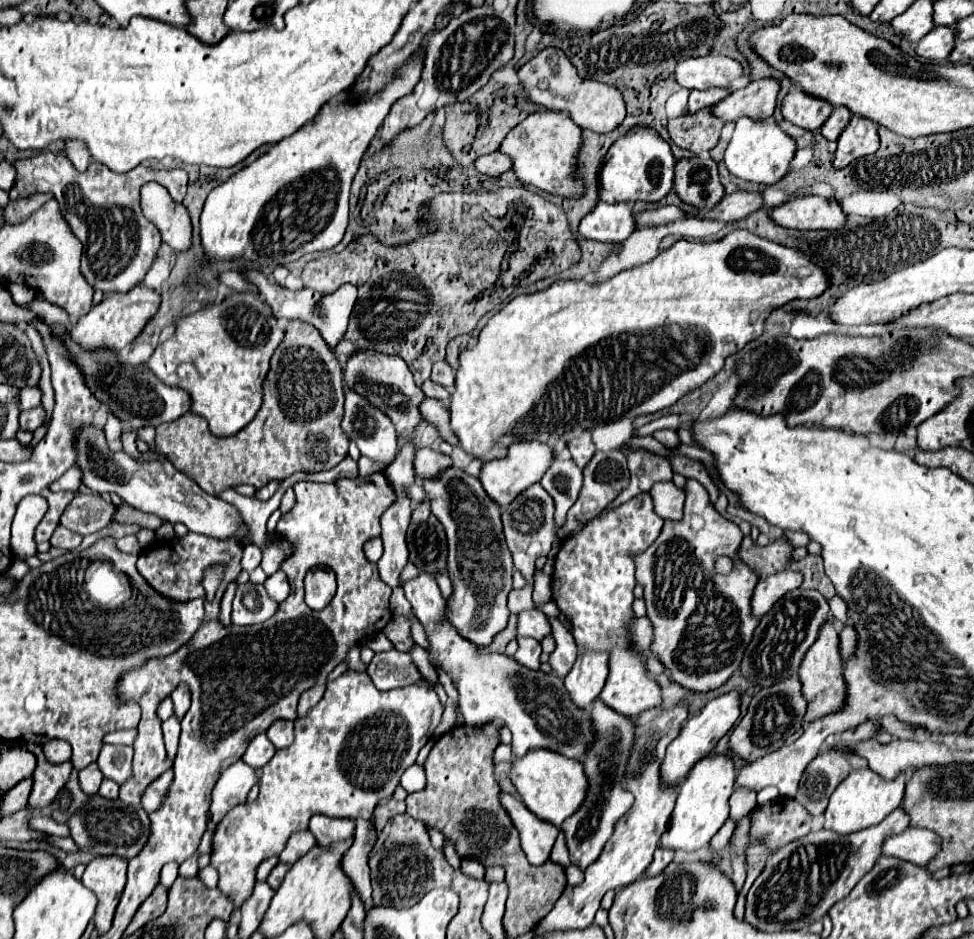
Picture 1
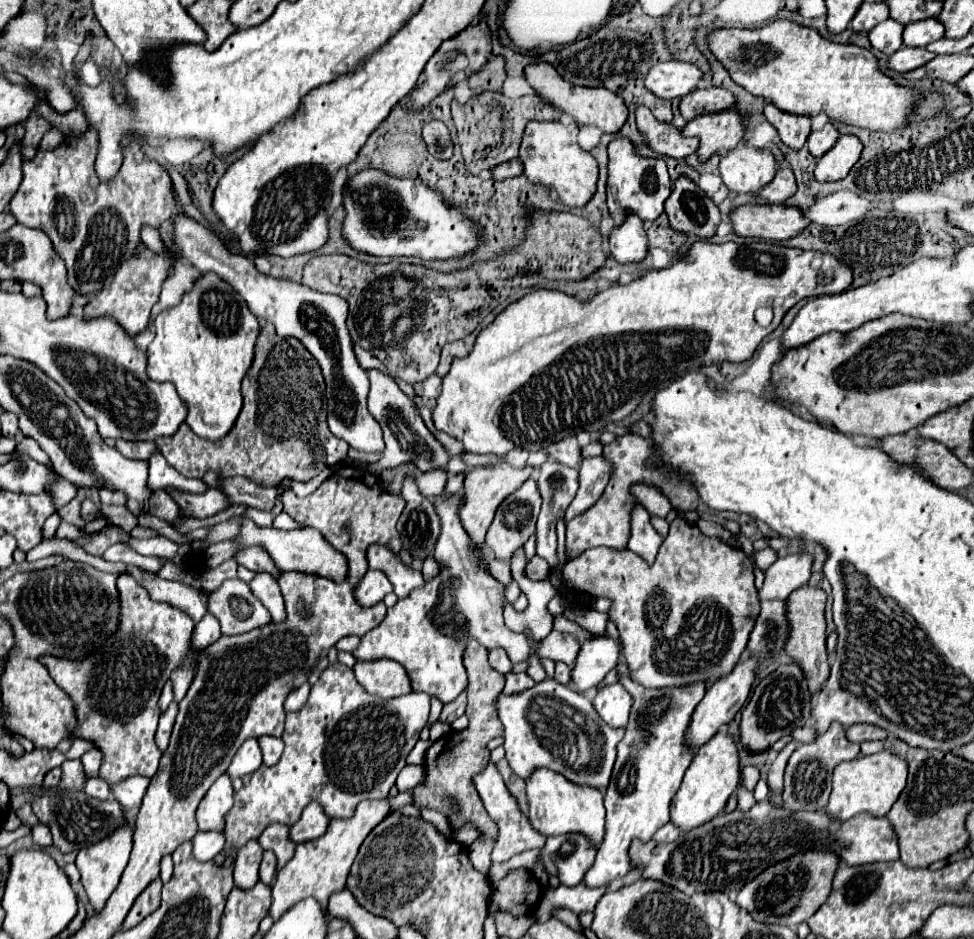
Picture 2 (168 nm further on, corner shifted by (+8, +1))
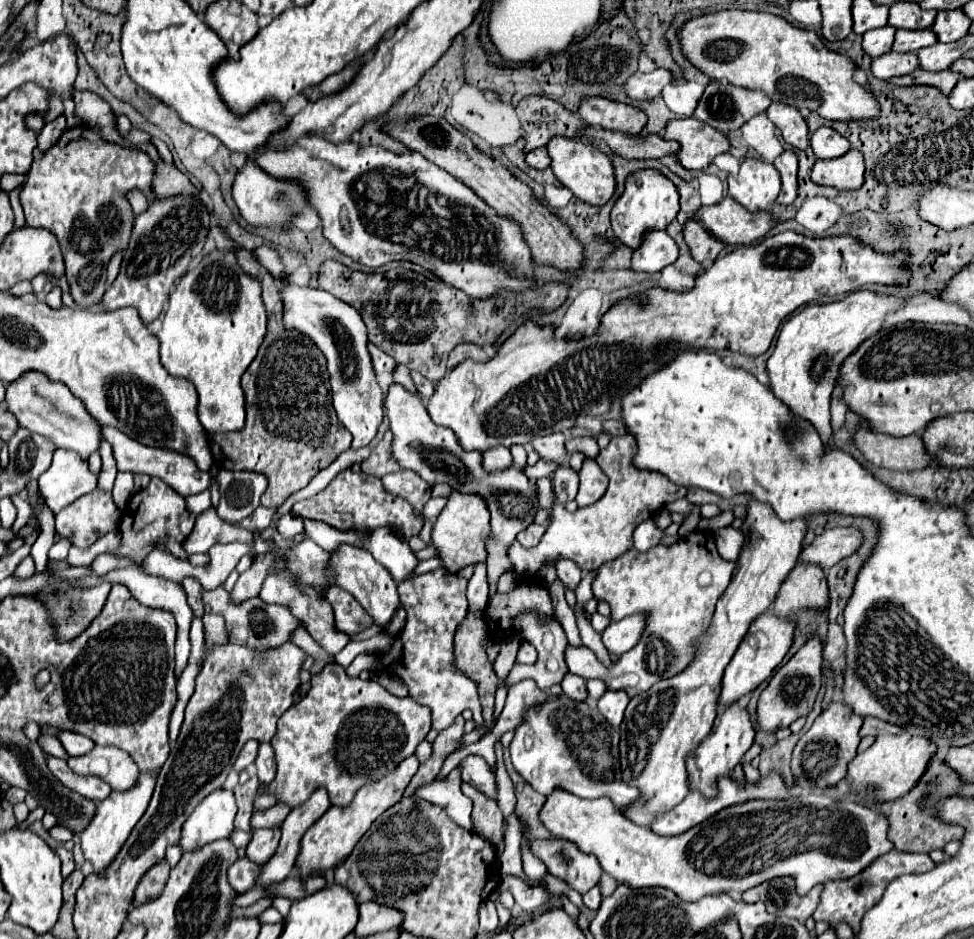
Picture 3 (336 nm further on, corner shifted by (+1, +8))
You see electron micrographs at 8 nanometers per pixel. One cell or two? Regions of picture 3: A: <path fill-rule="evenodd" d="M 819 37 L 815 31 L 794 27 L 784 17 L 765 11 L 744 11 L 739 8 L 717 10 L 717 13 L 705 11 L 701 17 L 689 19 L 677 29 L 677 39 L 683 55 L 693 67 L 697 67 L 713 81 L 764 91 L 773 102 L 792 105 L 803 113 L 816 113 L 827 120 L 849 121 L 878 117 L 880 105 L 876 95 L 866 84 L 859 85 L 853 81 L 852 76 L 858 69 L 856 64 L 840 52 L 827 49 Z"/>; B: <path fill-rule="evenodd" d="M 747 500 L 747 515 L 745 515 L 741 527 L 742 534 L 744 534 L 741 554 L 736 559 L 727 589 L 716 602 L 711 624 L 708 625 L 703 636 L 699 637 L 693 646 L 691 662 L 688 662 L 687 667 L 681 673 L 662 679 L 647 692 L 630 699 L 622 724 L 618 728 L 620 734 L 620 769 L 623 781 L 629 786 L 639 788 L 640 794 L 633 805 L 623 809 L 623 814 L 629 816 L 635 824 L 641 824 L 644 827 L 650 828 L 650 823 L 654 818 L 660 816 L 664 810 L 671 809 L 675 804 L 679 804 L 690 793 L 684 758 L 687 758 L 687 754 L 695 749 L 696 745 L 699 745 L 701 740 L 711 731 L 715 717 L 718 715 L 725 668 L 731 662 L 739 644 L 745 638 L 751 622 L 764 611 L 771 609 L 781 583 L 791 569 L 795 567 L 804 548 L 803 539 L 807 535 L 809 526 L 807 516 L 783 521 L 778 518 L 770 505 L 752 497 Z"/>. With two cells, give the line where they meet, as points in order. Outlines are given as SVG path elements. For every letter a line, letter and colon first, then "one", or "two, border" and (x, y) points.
A: one
B: one

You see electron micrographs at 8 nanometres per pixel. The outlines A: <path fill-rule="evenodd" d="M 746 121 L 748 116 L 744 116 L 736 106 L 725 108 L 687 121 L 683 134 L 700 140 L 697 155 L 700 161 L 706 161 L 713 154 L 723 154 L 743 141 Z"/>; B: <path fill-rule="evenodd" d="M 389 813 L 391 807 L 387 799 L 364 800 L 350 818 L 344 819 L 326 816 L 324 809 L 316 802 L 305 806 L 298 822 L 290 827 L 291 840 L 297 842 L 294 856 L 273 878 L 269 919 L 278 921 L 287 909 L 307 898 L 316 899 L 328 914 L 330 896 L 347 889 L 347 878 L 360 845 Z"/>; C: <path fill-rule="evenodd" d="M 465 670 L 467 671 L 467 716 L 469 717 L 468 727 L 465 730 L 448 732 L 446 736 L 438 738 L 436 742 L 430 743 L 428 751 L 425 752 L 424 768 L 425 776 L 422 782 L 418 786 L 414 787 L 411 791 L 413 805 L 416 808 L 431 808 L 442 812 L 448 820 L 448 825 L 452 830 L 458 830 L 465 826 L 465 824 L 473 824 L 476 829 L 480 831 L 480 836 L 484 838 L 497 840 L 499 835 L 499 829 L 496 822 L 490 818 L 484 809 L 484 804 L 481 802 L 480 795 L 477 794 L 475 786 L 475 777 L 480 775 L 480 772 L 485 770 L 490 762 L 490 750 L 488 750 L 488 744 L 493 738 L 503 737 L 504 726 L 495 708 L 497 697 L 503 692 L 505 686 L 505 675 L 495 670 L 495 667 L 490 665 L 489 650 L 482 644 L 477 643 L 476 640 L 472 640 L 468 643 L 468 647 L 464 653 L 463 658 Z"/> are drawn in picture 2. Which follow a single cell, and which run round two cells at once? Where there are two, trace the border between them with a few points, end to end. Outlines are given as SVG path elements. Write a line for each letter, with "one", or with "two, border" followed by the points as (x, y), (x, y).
A: one
B: two, border (331, 819), (322, 835), (297, 843)
C: one

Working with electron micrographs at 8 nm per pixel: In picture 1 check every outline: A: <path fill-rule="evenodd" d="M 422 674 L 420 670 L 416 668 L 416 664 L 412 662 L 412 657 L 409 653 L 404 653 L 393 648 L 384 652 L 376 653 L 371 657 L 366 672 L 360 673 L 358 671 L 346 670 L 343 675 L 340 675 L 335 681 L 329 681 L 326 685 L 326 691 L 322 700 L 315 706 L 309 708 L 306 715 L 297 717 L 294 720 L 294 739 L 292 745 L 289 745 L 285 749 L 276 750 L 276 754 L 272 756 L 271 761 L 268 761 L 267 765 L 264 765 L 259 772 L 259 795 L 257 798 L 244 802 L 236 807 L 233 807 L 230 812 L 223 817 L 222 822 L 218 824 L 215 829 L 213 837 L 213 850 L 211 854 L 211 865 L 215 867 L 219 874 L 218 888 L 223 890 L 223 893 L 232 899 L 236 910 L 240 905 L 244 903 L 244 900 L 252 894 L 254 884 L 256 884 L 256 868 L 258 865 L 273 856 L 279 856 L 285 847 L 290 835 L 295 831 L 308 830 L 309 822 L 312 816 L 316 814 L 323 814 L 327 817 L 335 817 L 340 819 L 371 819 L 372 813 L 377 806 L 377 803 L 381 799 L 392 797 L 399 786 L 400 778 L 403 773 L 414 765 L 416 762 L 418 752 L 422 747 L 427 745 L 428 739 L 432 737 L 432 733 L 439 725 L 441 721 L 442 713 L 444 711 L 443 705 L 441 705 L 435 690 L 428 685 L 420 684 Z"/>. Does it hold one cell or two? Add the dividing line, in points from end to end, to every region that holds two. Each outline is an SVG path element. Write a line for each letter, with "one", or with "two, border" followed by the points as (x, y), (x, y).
A: two, border (365, 673), (374, 685), (384, 691), (419, 683)

